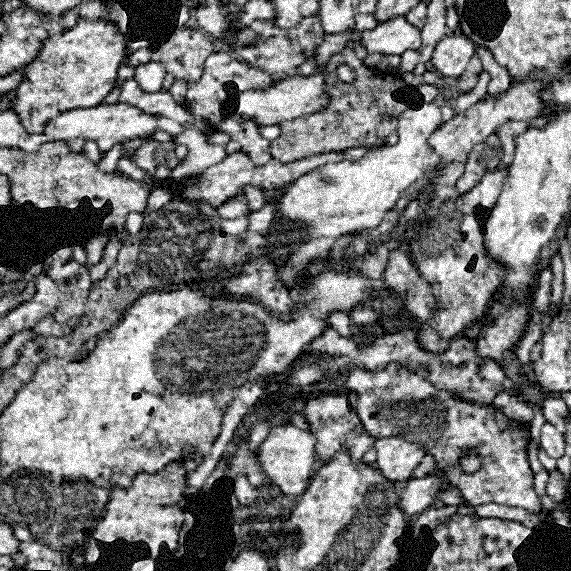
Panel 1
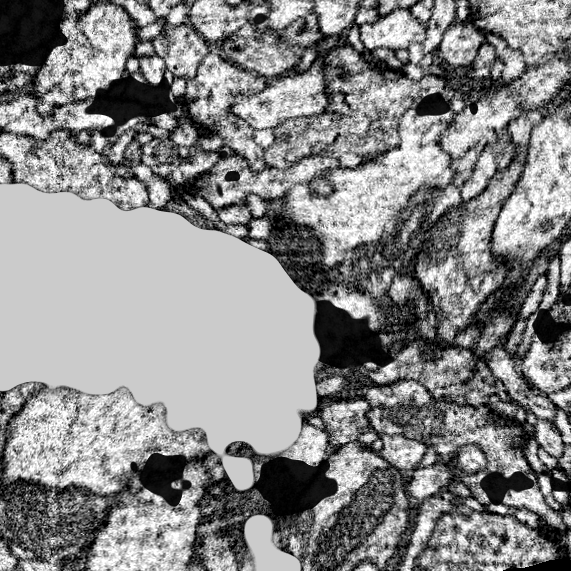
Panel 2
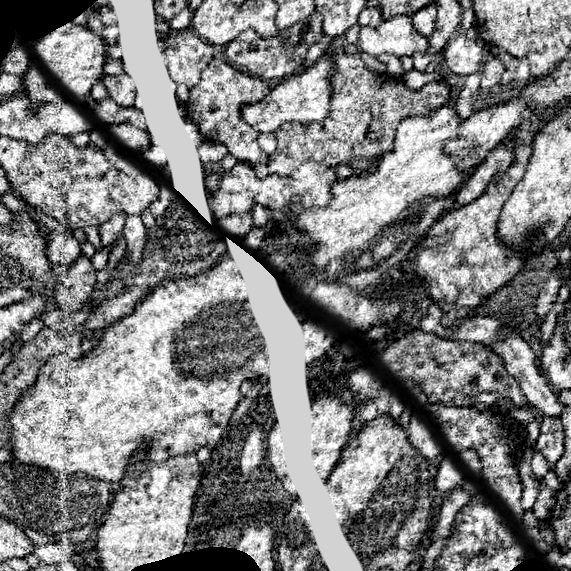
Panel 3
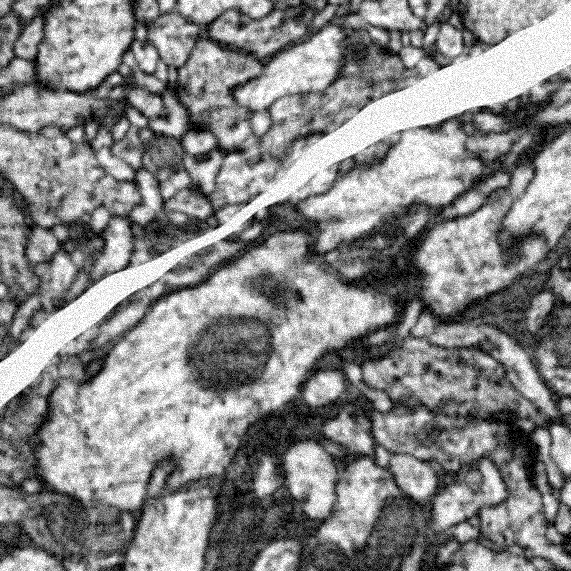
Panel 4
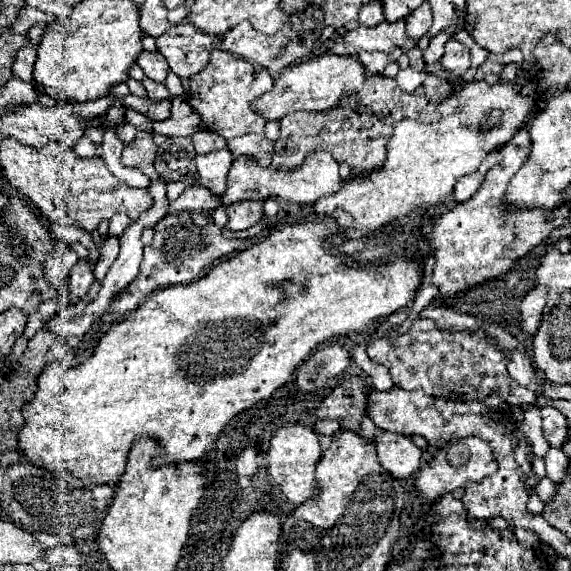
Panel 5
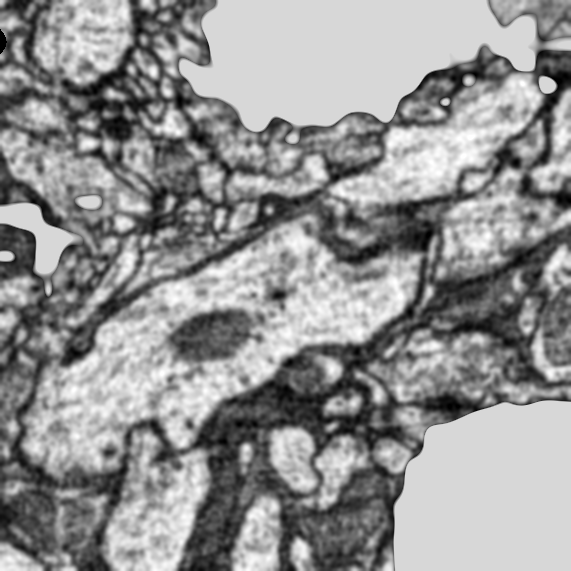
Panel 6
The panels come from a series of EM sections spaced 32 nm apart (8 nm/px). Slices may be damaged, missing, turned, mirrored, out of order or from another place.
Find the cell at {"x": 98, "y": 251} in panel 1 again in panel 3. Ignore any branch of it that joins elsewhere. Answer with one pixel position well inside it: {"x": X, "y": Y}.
{"x": 113, "y": 231}

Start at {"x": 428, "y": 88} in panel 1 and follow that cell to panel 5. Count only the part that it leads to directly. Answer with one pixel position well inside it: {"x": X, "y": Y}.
{"x": 357, "y": 131}

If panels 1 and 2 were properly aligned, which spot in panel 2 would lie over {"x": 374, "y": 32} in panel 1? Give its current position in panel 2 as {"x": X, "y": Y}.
{"x": 375, "y": 26}

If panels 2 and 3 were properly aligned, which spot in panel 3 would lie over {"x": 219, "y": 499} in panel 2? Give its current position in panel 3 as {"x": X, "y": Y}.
{"x": 209, "y": 495}

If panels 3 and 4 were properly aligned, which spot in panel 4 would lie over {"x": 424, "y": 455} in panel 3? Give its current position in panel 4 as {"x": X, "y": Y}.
{"x": 413, "y": 498}

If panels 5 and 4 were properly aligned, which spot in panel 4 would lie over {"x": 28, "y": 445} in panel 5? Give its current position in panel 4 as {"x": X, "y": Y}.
{"x": 53, "y": 470}

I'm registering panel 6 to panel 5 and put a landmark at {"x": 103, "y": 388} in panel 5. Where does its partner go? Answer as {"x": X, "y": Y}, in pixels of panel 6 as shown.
{"x": 97, "y": 382}

